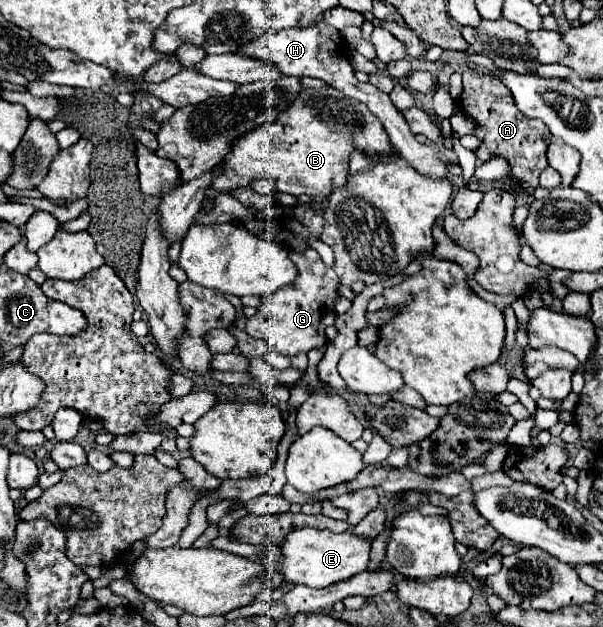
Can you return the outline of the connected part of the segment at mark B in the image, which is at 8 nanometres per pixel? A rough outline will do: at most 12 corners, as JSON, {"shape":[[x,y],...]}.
{"shape":[[332,87],[302,89],[236,137],[210,189],[268,179],[326,197],[354,149],[388,155],[380,119]]}

